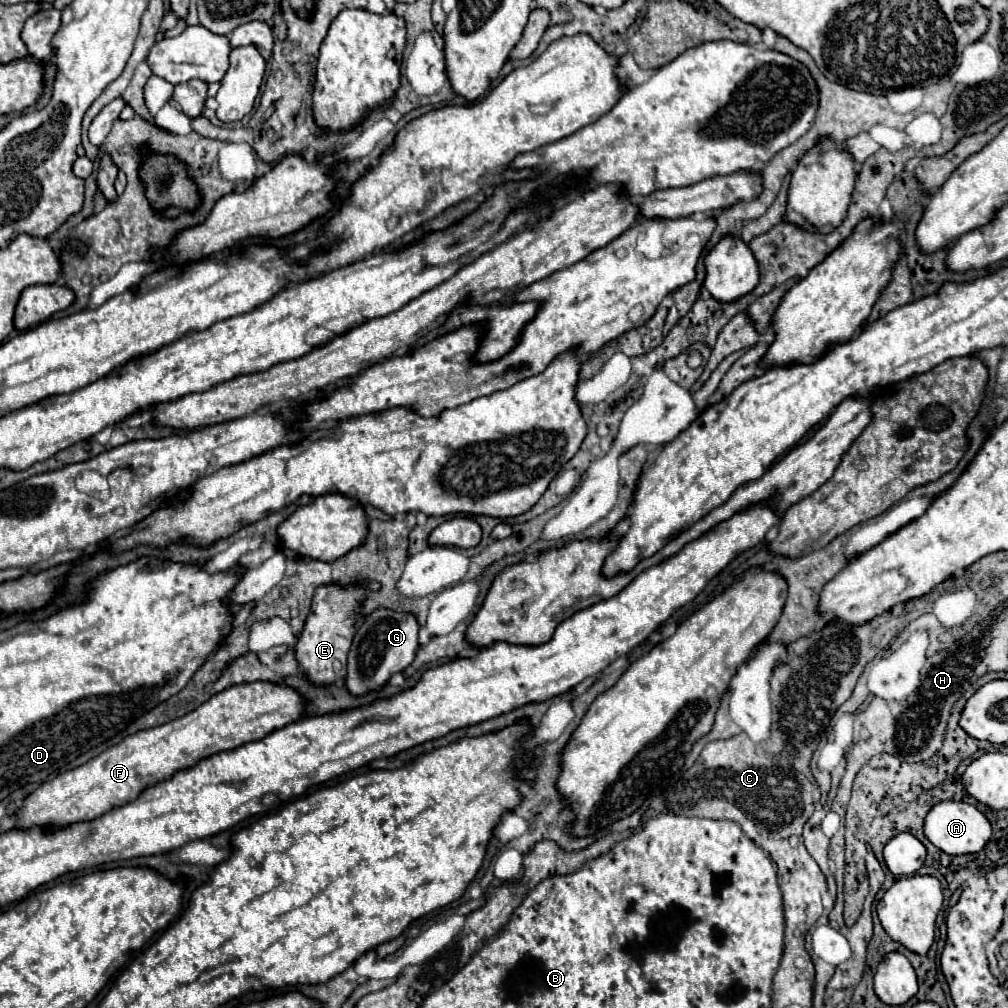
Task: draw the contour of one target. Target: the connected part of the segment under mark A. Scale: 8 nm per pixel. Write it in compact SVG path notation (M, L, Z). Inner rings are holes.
M944 801L944 803L934 805L926 817L924 833L932 841L932 845L936 845L940 851L948 855L978 853L984 849L984 845L992 837L990 821L974 805L968 805L964 801Z

